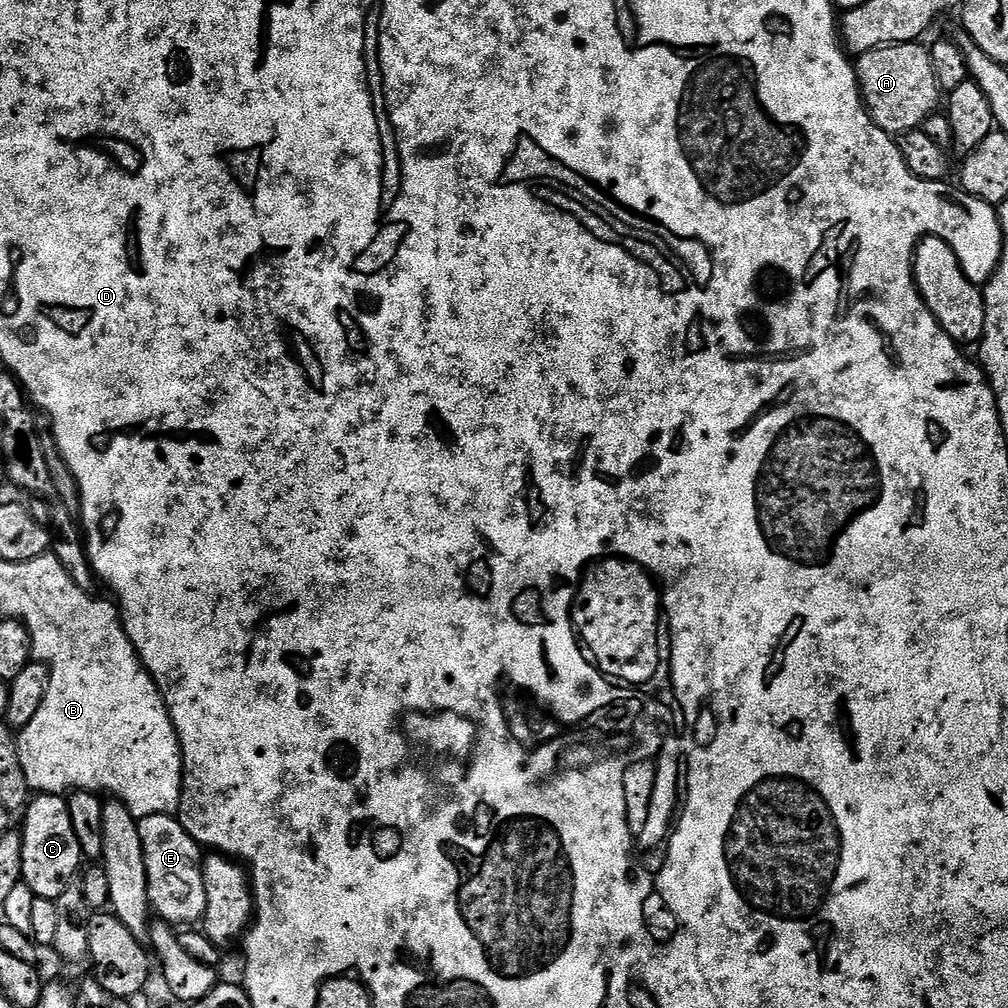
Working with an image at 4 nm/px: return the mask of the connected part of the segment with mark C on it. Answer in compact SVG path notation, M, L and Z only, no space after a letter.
M60 794L33 795L26 805L24 814L20 875L23 883L30 886L35 896L56 900L74 883L82 868L80 847L74 834L74 822L70 822L67 799Z

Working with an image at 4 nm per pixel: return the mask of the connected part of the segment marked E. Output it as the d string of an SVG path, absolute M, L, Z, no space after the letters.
M154 814L139 817L142 850L146 858L146 878L148 893L152 903L152 911L159 919L168 921L173 926L196 926L201 923L206 914L206 882L204 881L204 860L201 845L182 827L175 815Z

